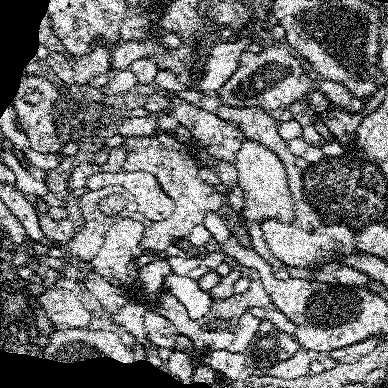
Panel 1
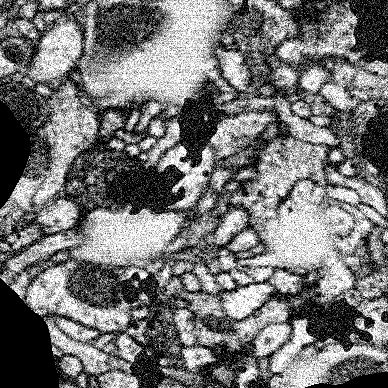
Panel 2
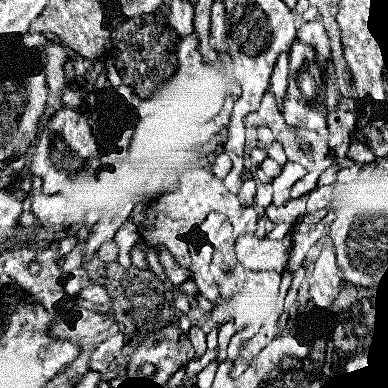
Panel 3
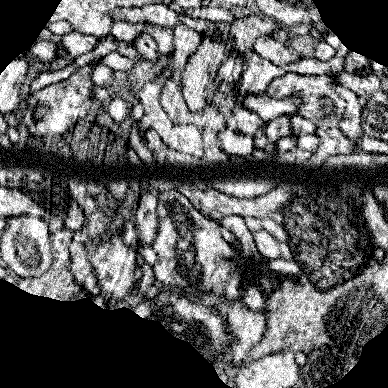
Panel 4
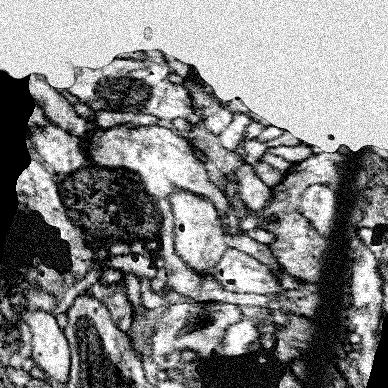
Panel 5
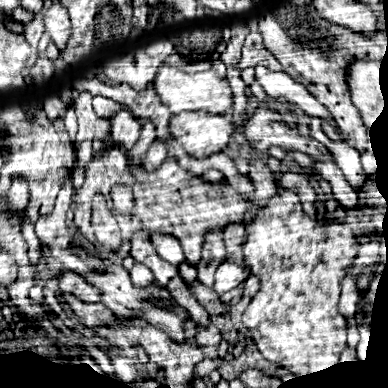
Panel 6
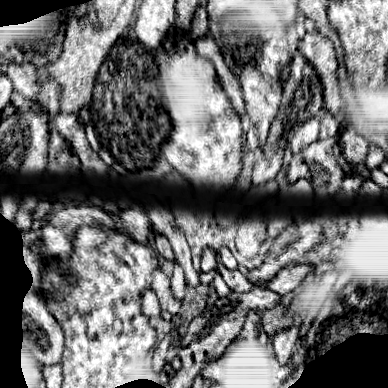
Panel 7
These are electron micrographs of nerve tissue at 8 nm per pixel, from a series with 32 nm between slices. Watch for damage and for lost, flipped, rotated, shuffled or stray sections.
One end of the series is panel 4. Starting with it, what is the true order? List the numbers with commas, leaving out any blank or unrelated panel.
4, 3, 1, 2, 5, 7, 6

